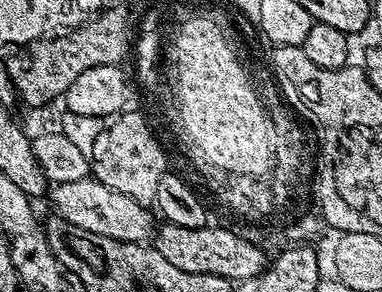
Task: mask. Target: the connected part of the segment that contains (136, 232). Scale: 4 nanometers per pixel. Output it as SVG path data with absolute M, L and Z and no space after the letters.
M90 176L77 179L73 183L55 185L50 190L50 197L51 205L55 208L54 216L90 233L132 243L146 242L152 236L150 213L152 210L148 206L137 204L133 199L129 199L129 195L121 195Z

